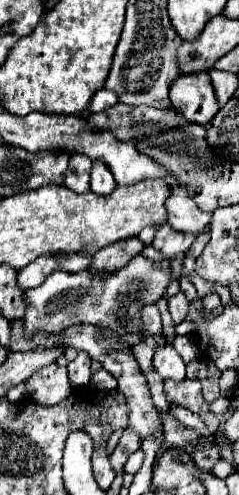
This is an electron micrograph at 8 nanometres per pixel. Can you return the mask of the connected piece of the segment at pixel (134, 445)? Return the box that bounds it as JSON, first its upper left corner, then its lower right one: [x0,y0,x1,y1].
[110,429,140,473]

